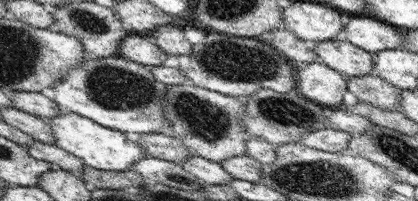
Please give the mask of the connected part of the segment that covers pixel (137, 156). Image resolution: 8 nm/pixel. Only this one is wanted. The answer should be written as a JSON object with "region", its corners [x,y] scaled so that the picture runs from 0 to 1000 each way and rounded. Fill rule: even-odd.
{"region":[[[153,557],[122,587],[110,587],[122,637],[132,716],[175,776],[191,786],[206,831],[232,846],[306,846],[321,806],[344,786],[344,741],[323,706],[321,667],[294,662],[280,647],[232,622],[213,587],[179,562]]]}

